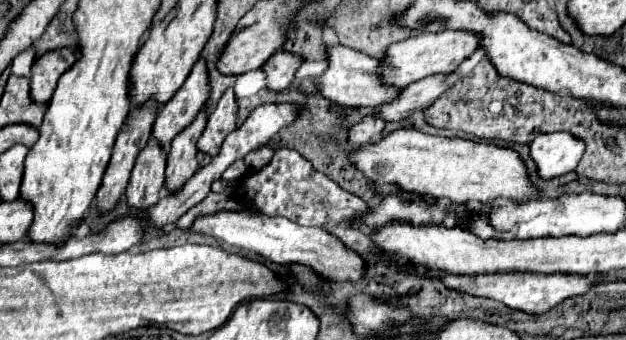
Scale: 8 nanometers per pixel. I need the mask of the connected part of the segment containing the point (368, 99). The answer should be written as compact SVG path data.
M330 45L326 47L326 61L328 61L328 69L322 75L318 75L314 83L320 95L330 99L332 103L338 103L342 107L380 105L400 93L400 89L384 89L384 85L376 85L376 65L380 63L356 49L344 45Z

